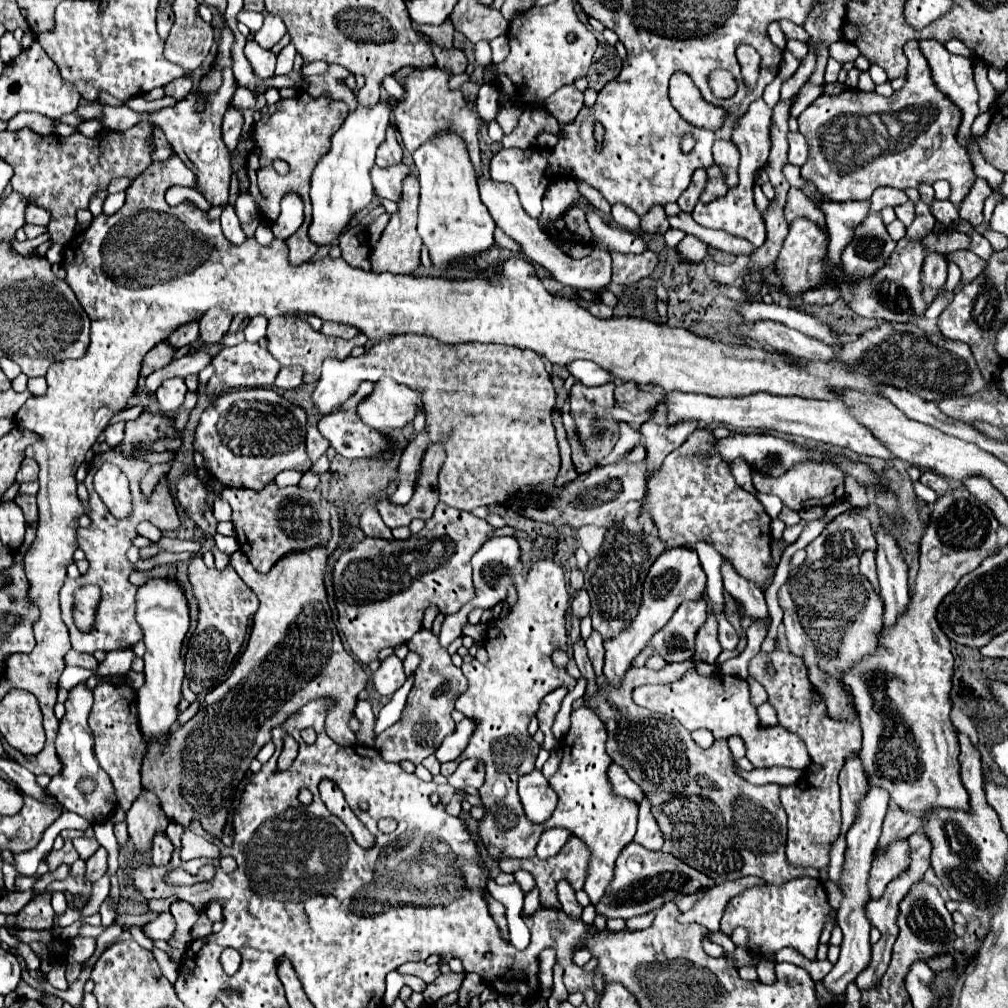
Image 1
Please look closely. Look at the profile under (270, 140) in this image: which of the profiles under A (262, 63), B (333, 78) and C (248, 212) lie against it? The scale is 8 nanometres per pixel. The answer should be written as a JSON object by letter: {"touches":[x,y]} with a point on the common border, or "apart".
{"A":"apart","B":{"touches":[326,99]},"C":{"touches":[253,200]}}

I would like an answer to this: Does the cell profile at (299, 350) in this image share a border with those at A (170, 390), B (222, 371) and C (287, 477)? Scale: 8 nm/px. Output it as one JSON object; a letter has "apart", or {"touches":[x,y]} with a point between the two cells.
{"A":"apart","B":{"touches":[274,357]},"C":"apart"}

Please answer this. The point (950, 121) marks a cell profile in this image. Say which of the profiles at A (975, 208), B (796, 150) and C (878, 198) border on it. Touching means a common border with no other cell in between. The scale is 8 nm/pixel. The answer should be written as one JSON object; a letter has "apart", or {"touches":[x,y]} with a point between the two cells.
{"A":{"touches":[967,193]},"B":{"touches":[807,146]},"C":{"touches":[885,186]}}

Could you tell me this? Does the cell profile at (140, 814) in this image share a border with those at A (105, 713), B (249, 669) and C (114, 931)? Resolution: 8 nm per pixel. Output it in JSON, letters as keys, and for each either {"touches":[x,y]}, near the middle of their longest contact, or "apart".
{"A":{"touches":[134,801]},"B":{"touches":[159,802]},"C":"apart"}

